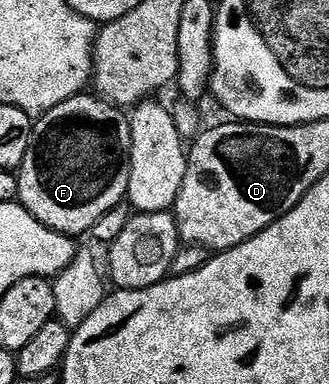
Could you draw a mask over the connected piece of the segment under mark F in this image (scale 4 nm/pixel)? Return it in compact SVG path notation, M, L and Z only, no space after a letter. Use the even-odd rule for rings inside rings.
M96 94L59 102L36 117L31 146L16 173L17 200L43 226L80 238L129 194L129 116Z

